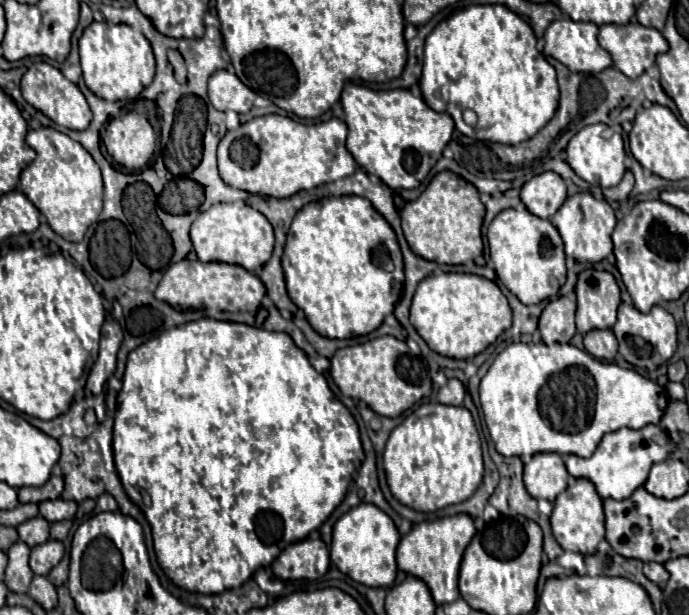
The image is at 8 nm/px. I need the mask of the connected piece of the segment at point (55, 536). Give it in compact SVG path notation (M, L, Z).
M70 520L54 522L54 524L50 526L50 538L52 538L52 540L64 540L64 538L68 536L70 528L72 528L72 522L70 522Z

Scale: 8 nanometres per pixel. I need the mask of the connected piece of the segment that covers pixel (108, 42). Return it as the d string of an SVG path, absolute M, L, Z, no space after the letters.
M92 22L80 42L80 64L84 84L102 100L136 100L138 94L154 80L154 54L148 40L126 24L108 26Z

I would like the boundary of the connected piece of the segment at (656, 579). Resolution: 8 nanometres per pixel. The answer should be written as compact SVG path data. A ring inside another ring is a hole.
M646 562L644 564L644 576L648 576L648 580L652 580L654 584L658 584L660 588L668 582L668 572L666 572L666 568L662 566L662 564L658 564L658 562Z

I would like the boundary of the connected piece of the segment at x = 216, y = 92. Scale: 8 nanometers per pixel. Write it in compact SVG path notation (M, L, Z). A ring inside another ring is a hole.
M218 70L208 82L208 96L216 110L232 110L236 114L246 114L252 108L256 94L240 82L234 72Z

